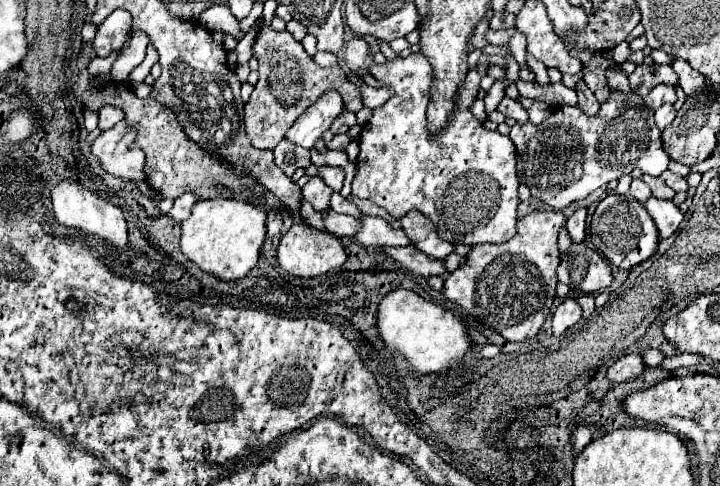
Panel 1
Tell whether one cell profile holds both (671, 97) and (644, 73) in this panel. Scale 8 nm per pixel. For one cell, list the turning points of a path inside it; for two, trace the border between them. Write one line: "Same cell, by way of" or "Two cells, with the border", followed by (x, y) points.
Two cells, with the border (643, 98), (645, 98), (645, 96), (647, 96), (647, 94), (655, 86), (658, 86), (659, 84), (665, 83), (669, 86), (675, 87)

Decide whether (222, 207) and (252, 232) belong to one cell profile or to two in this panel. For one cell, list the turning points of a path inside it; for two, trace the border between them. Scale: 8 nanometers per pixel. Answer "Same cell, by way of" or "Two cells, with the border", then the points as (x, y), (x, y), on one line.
Same cell, by way of (238, 216)

